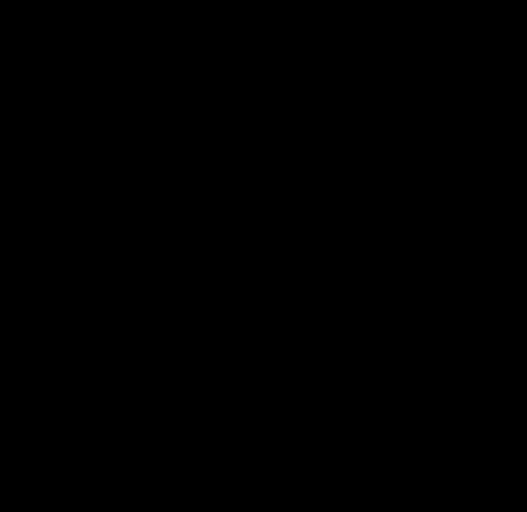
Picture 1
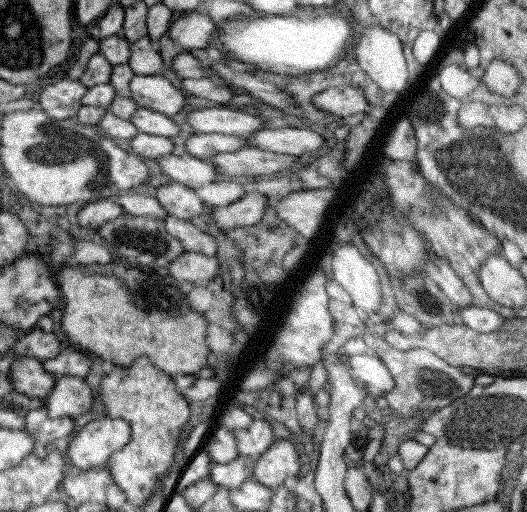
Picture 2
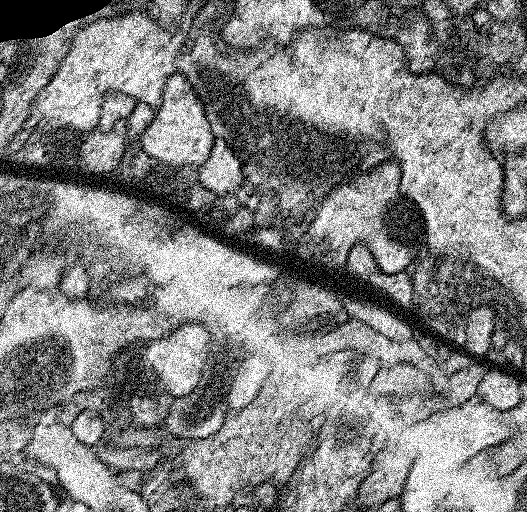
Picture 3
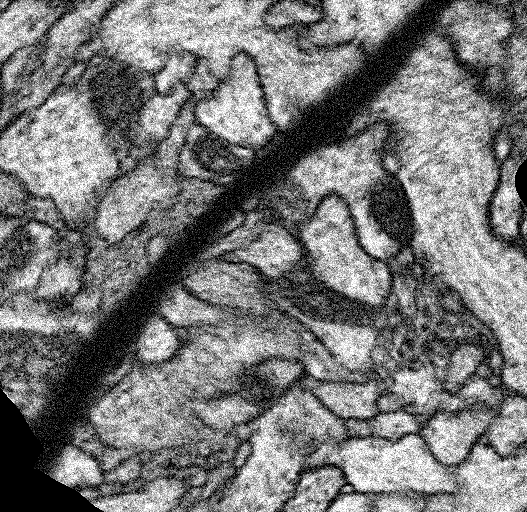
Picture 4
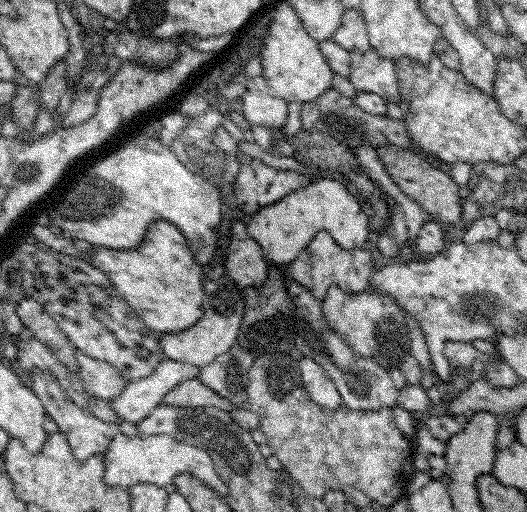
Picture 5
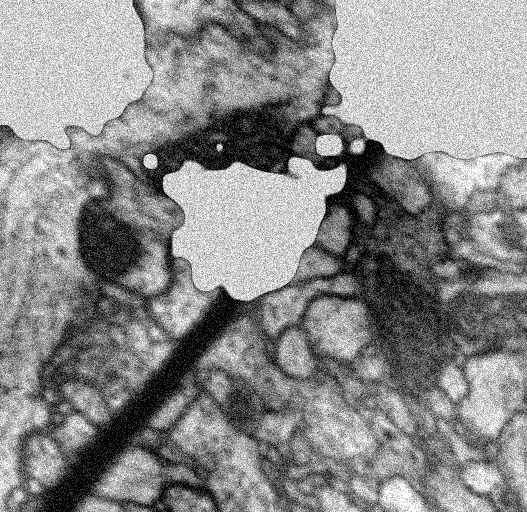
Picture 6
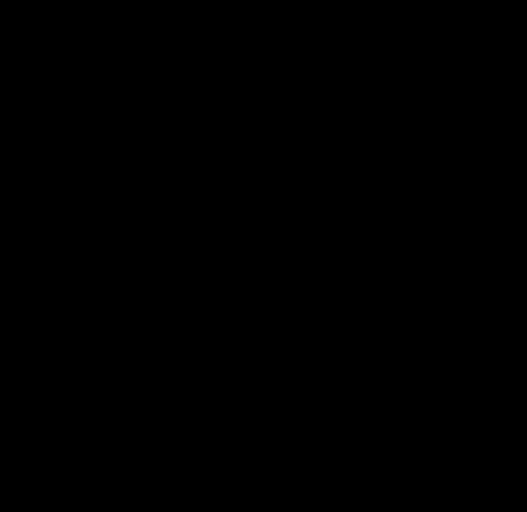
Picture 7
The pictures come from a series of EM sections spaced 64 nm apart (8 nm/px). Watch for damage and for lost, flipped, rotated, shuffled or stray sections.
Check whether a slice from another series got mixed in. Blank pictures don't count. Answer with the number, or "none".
2

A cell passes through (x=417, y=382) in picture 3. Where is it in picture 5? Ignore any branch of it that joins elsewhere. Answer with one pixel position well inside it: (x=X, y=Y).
(x=191, y=394)

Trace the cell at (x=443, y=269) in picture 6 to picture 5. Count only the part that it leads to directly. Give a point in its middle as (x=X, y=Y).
(x=430, y=241)

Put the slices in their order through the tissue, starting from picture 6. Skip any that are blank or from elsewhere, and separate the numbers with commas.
6, 4, 3, 5

